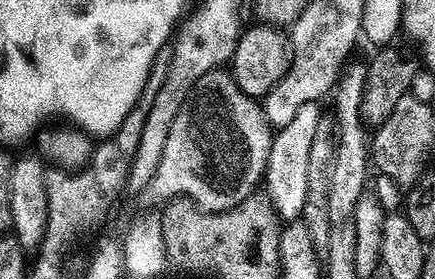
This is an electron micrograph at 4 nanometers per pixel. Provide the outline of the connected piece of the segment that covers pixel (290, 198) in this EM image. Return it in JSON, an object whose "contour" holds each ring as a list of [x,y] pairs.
{"contour":[[[309,102],[298,108],[293,120],[284,127],[274,131],[271,140],[271,151],[267,157],[267,169],[265,171],[266,193],[275,204],[280,219],[295,220],[303,213],[303,205],[306,200],[306,184],[308,183],[308,157],[309,148],[312,147],[313,136],[316,135],[317,124],[321,119],[319,113],[320,103]]]}

